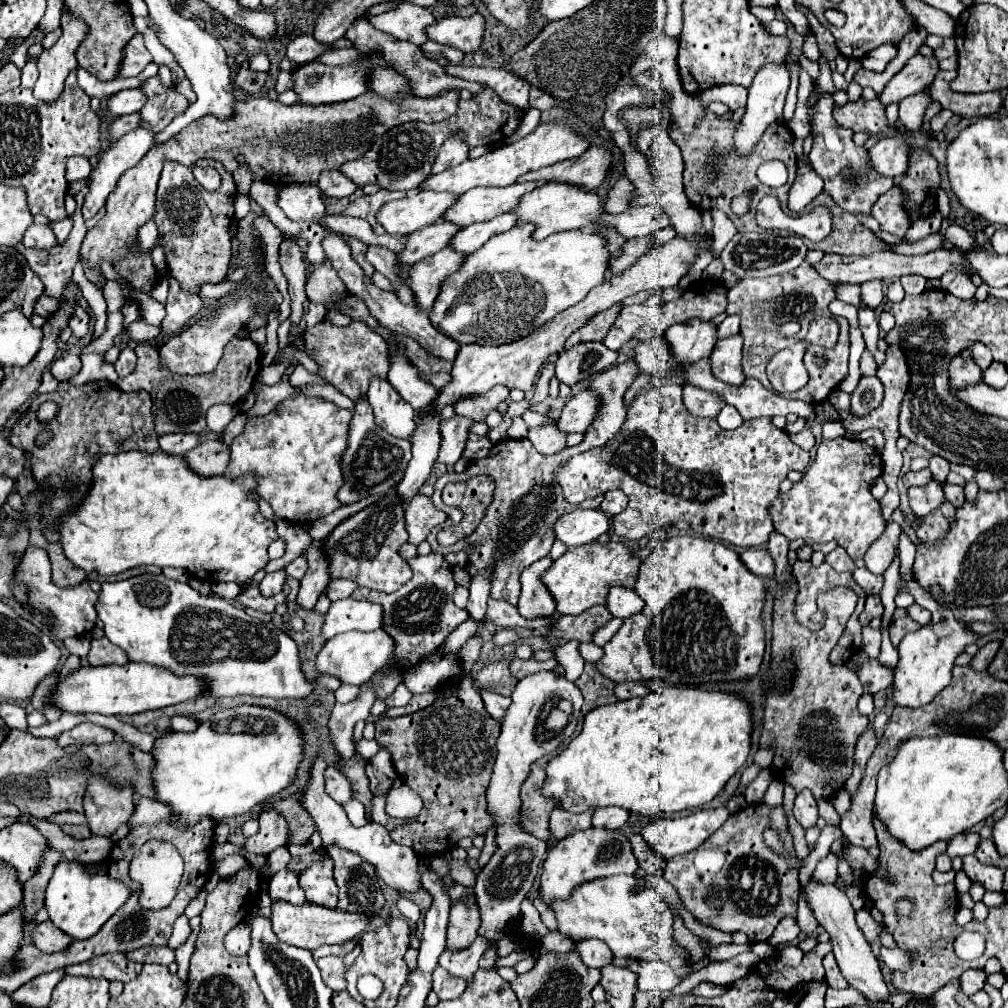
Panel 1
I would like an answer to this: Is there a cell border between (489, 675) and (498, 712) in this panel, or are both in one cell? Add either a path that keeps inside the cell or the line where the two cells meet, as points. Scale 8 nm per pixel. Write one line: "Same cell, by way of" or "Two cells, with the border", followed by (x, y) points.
Two cells, with the border (477, 687), (485, 688), (485, 690), (489, 691), (496, 691), (498, 694), (502, 694), (502, 696), (511, 697)

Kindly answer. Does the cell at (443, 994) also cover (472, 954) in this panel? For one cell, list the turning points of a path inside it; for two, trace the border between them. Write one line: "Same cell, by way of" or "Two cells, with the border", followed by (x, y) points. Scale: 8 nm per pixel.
Two cells, with the border (439, 966), (441, 966), (441, 968), (444, 968), (445, 971), (449, 972), (451, 975), (465, 979), (465, 981), (467, 981), (468, 984)

